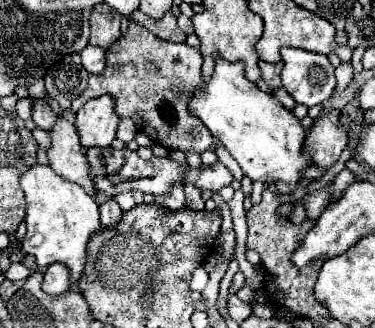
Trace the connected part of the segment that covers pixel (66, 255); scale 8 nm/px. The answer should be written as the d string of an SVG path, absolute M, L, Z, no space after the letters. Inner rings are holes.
M32 164L22 172L20 186L26 194L26 226L28 232L20 244L20 248L36 258L36 264L40 268L46 268L54 262L62 262L70 268L70 288L76 290L76 282L82 278L84 262L86 262L86 244L88 238L104 228L116 226L122 210L116 202L116 198L108 198L106 202L98 204L82 186L76 186L70 180L64 180L58 176L48 164ZM102 224L102 226L100 226Z

